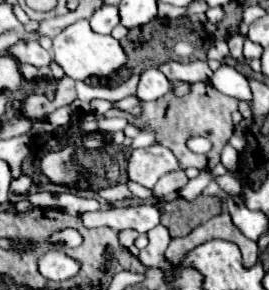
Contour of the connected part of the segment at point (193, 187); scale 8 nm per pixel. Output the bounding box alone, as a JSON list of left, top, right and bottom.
[177,170,211,200]

